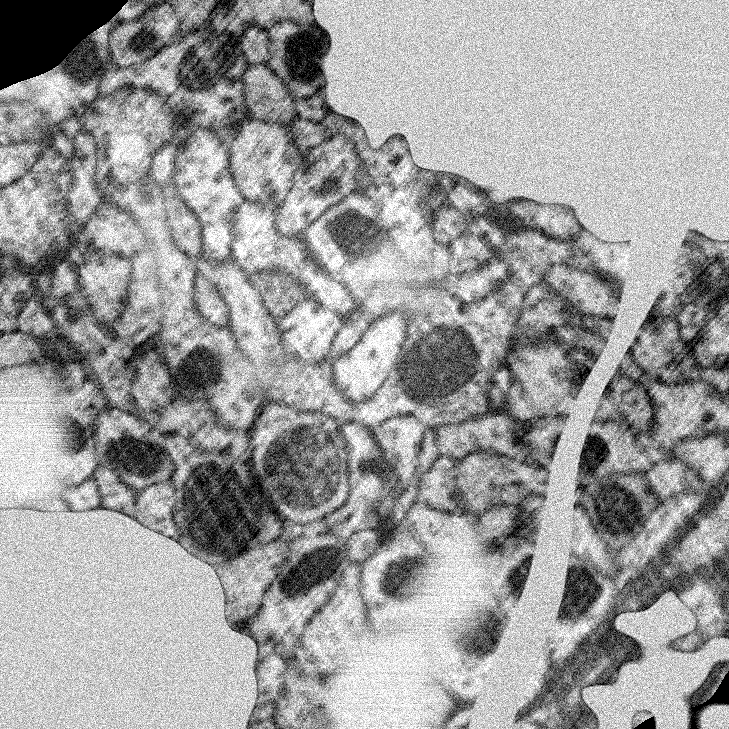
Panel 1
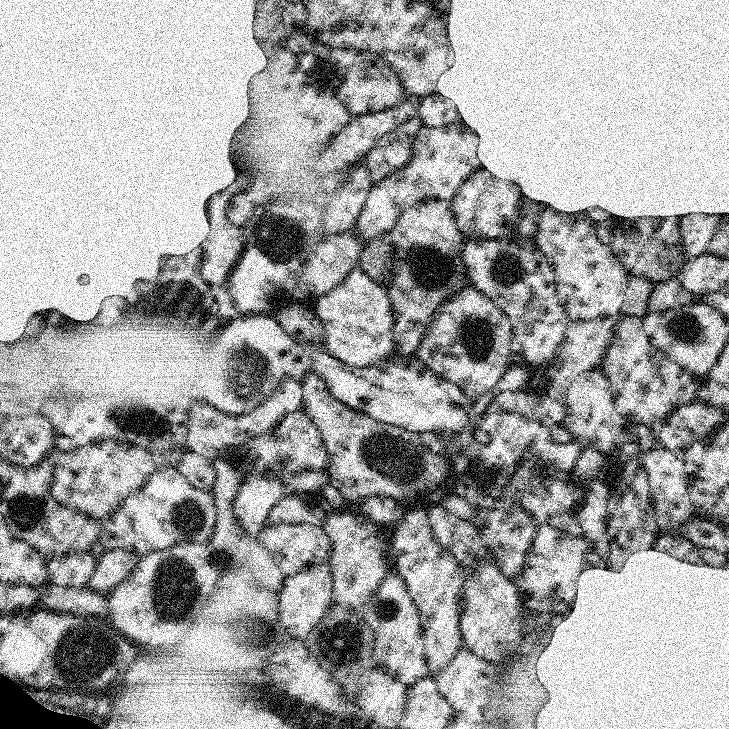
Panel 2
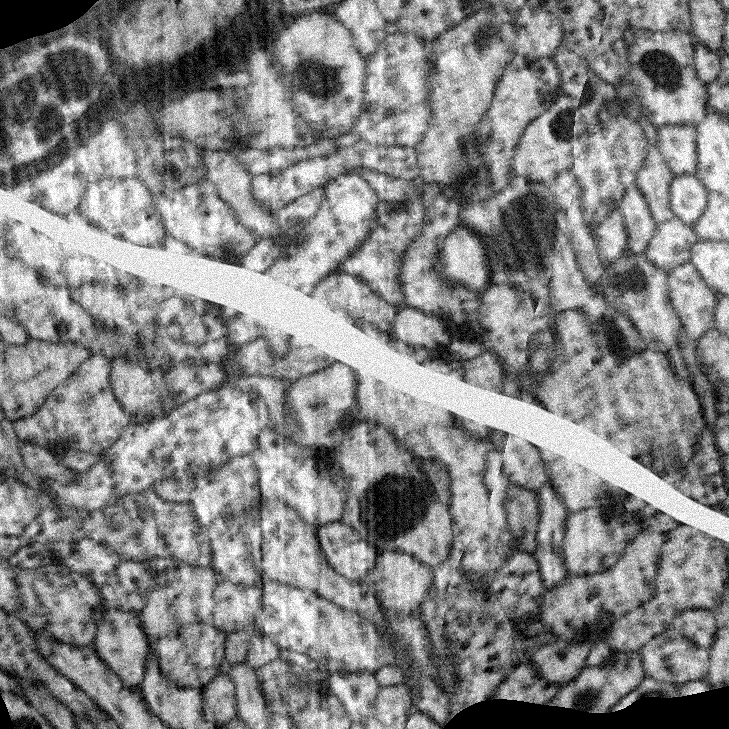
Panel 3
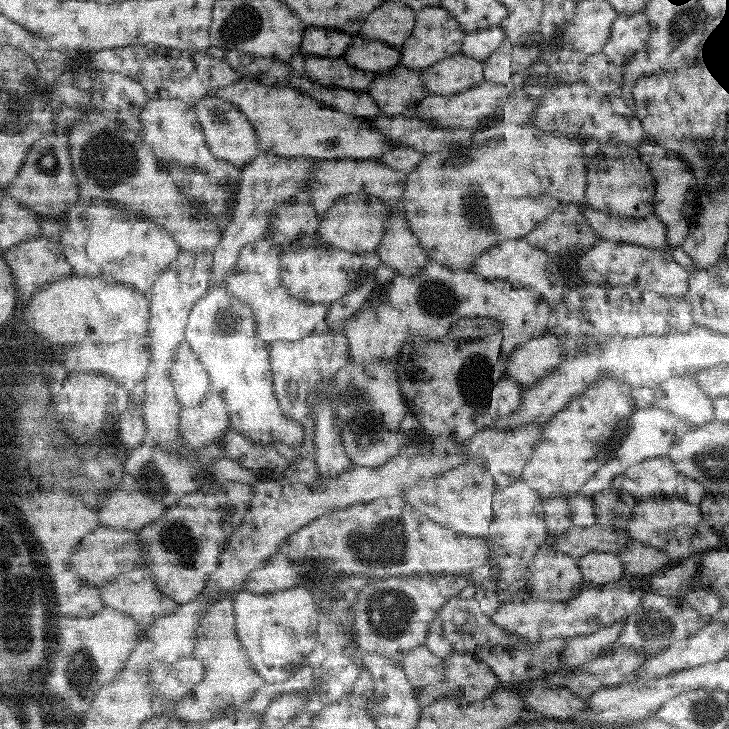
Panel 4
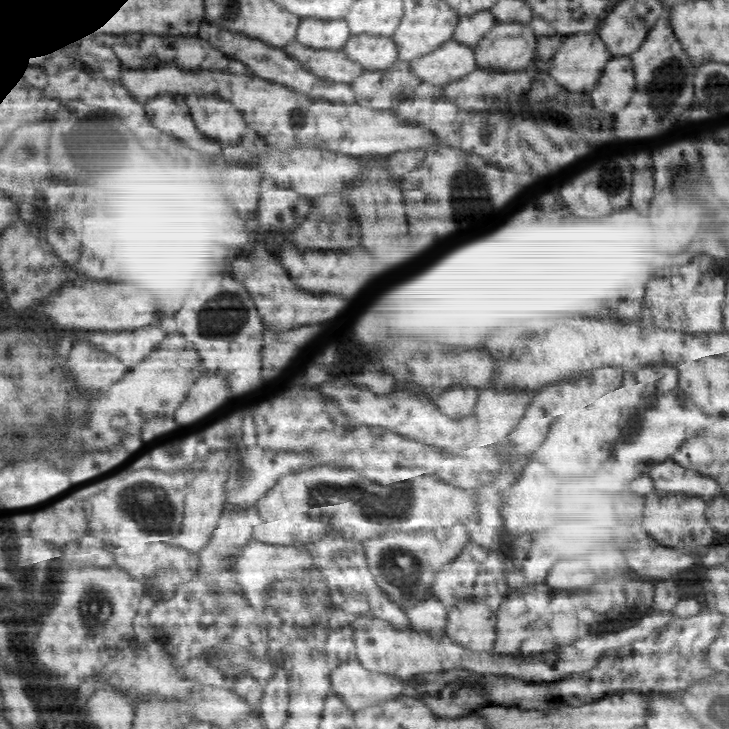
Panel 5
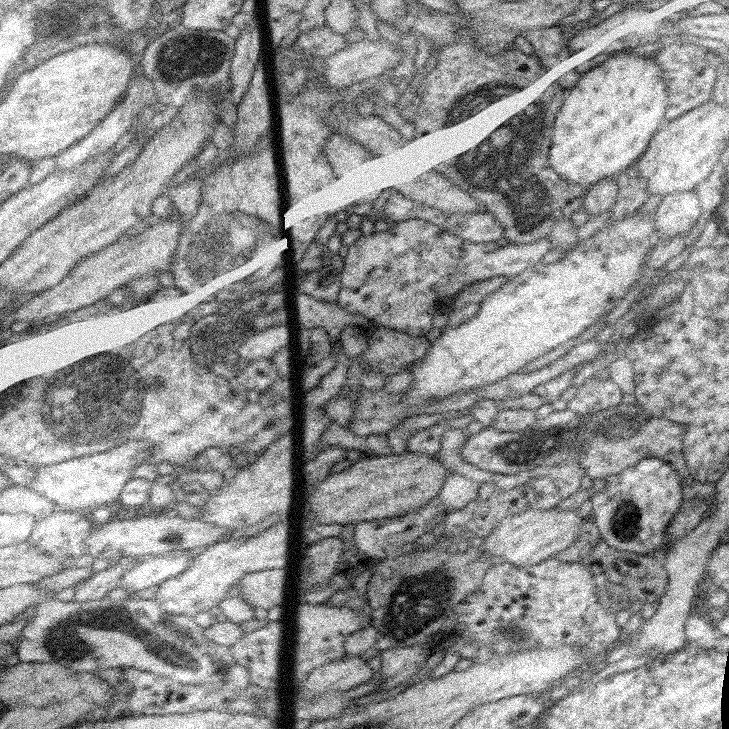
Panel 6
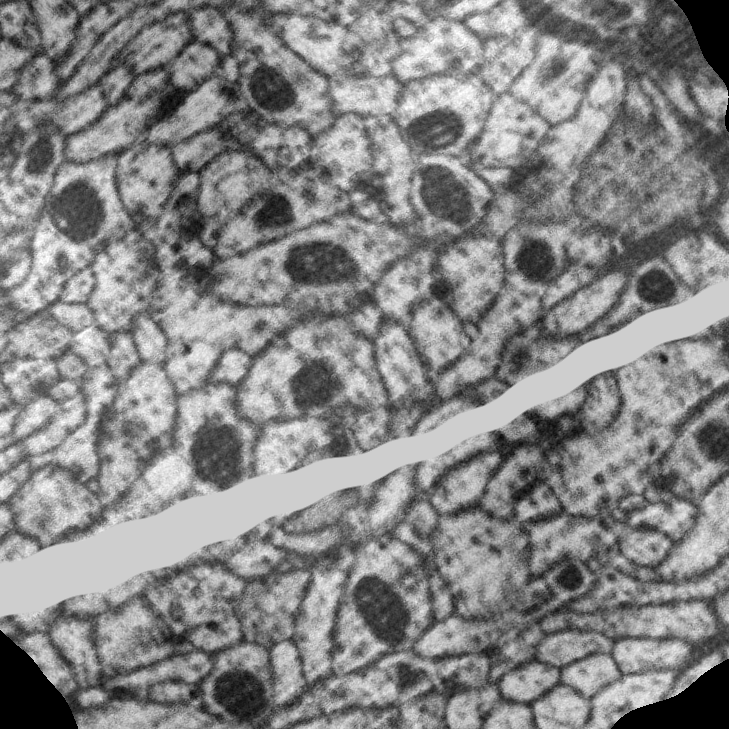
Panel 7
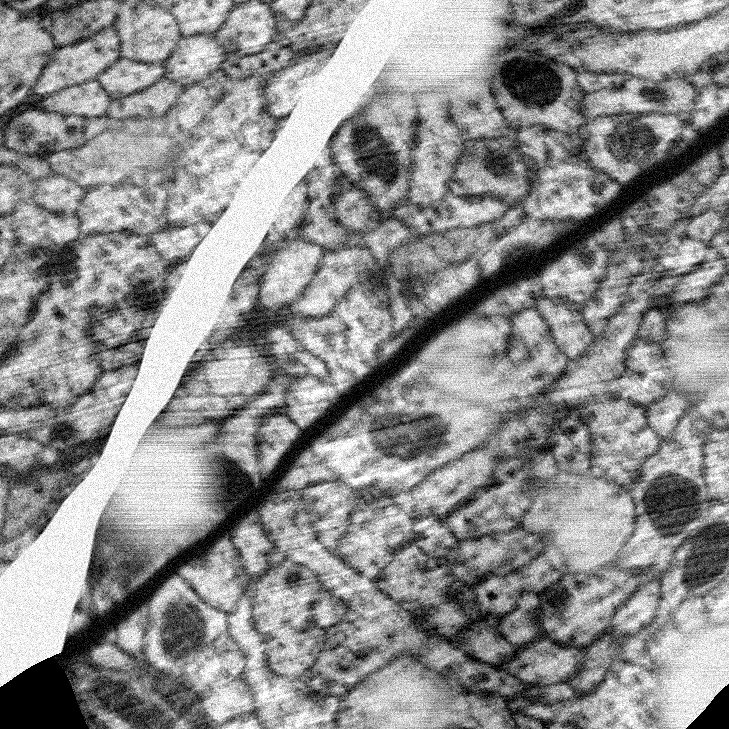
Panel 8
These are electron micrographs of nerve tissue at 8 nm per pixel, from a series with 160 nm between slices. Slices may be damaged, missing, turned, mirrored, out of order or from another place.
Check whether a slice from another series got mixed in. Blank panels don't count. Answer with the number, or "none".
6

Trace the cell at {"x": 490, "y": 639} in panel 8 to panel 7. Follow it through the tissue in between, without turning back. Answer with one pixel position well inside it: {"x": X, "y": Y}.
{"x": 208, "y": 25}

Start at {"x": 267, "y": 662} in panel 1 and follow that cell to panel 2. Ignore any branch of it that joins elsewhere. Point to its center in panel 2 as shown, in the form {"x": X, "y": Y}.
{"x": 25, "y": 440}

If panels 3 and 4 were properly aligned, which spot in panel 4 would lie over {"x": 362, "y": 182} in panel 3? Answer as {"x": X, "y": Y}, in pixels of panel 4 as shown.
{"x": 191, "y": 325}

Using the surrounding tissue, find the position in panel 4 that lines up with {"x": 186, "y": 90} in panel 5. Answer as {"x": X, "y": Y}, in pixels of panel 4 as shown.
{"x": 200, "y": 96}

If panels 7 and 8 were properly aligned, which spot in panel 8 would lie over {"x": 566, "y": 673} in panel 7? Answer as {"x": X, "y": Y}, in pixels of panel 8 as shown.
{"x": 150, "y": 84}

